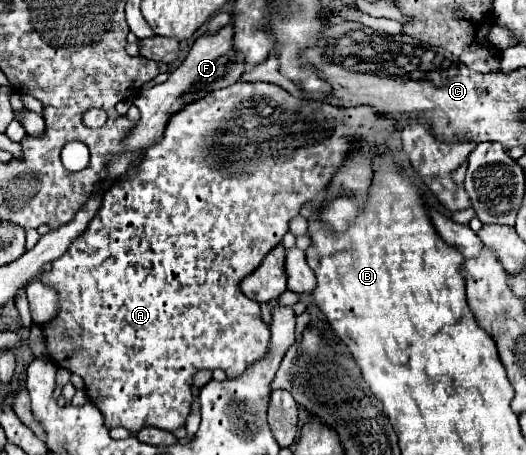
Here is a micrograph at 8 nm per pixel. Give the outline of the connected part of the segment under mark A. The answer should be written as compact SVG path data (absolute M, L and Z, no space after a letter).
M238 80L228 88L216 90L204 96L204 100L188 104L186 108L182 108L182 112L178 112L178 116L170 118L162 144L146 148L146 156L138 160L138 168L130 168L130 172L122 176L122 180L118 180L118 184L114 184L110 192L106 192L98 216L88 224L88 230L82 232L78 240L74 240L72 250L54 260L52 270L42 274L42 282L54 286L60 292L58 316L46 326L42 326L50 356L54 364L84 378L86 384L84 392L88 394L92 404L102 412L104 424L108 428L124 426L136 434L146 426L158 426L162 430L174 432L186 424L186 418L190 414L192 376L198 370L222 368L226 372L226 378L238 378L254 362L266 356L270 344L270 328L260 318L260 304L246 298L240 292L238 288L240 280L250 272L254 272L258 264L264 260L264 256L282 240L282 236L288 232L290 218L296 216L306 202L322 198L322 192L330 182L330 172L334 172L334 164L338 164L338 160L342 160L342 152L346 152L346 138L350 140L350 136L362 136L364 140L382 144L392 128L394 122L386 120L382 114L366 106L336 108L326 102L310 102L294 98L290 92L286 92L276 84L244 82L244 80Z

